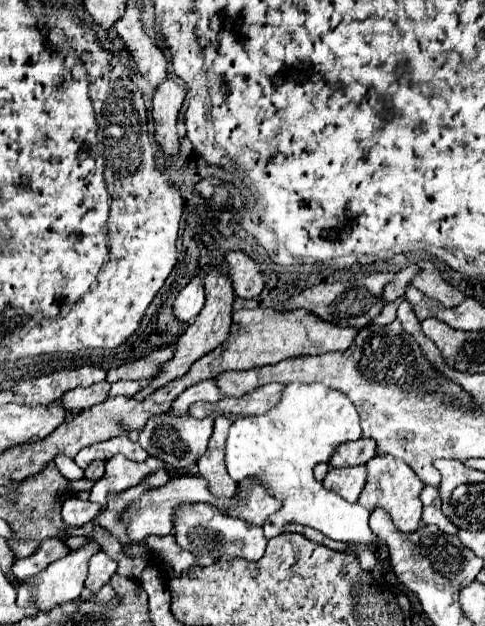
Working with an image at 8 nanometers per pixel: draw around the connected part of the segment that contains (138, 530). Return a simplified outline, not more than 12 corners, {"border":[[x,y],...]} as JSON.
{"border":[[173,477],[145,491],[121,515],[127,535],[169,535],[181,503],[237,505],[213,497],[205,479]]}

